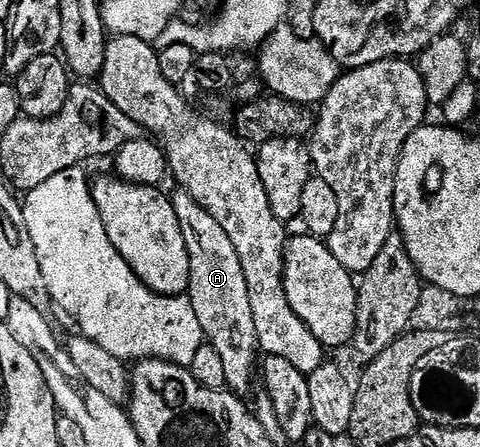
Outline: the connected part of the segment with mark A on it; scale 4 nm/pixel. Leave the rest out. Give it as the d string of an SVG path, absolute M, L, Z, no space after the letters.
M178 189L173 192L172 198L176 217L180 221L180 233L184 233L184 245L188 245L190 258L190 286L188 298L192 309L196 309L196 318L200 321L200 329L205 342L220 353L224 364L226 387L235 393L243 393L256 383L256 368L260 363L260 348L256 337L256 321L252 317L252 301L248 301L248 281L244 281L244 265L240 265L240 257L236 257L236 248L228 233L224 233L220 221L208 213L187 191Z

